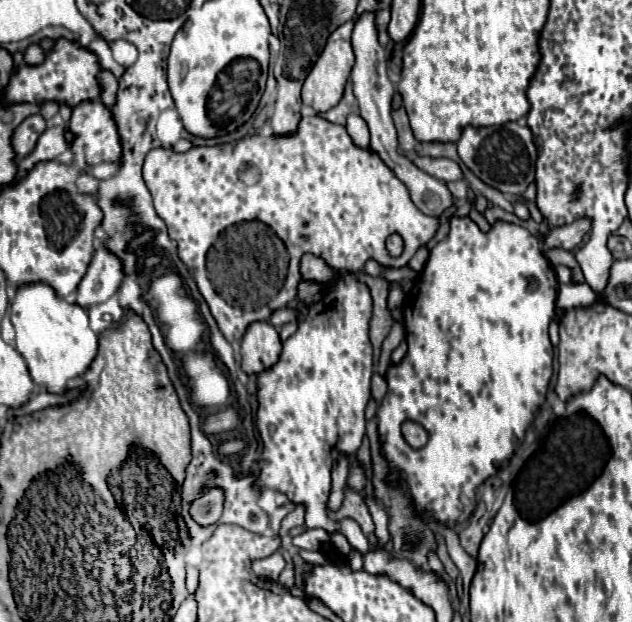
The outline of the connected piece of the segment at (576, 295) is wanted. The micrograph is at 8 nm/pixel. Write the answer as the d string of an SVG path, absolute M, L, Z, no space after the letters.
M559 285L559 295L557 295L557 307L567 311L573 307L587 307L591 303L599 301L599 297L595 295L595 291L587 285Z

